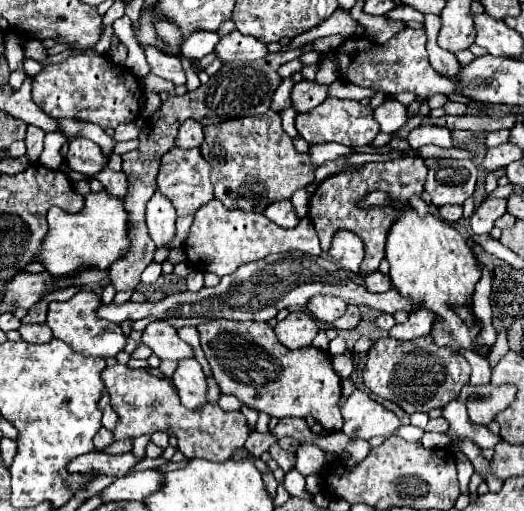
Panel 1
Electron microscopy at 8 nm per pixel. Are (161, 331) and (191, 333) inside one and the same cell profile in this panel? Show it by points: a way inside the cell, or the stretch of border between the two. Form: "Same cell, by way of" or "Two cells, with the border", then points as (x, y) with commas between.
Two cells, with the border (177, 330), (179, 338), (181, 338), (181, 340), (184, 340), (187, 344), (190, 344), (193, 347), (194, 357)

